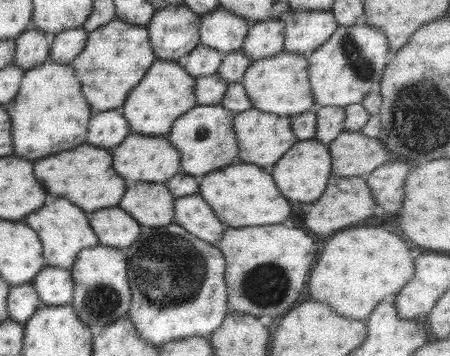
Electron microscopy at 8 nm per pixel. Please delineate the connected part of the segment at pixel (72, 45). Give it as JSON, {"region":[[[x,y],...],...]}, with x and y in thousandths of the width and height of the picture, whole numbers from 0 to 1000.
{"region":[[[182,76],[138,87],[116,107],[109,166],[133,180],[153,180],[189,132],[196,90]]]}

